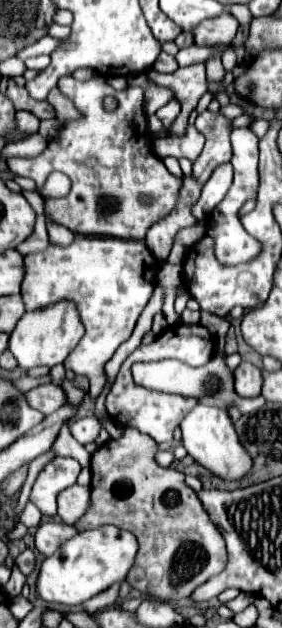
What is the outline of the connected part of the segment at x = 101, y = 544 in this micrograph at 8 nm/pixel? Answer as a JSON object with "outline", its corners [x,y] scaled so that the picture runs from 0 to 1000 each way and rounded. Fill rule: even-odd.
{"outline":[[[358,836],[294,849],[273,849],[259,858],[230,861],[209,877],[167,887],[138,909],[131,941],[174,963],[294,963],[365,938],[394,935],[401,928],[443,925],[472,890],[486,881],[479,852],[408,839],[408,836]]]}

